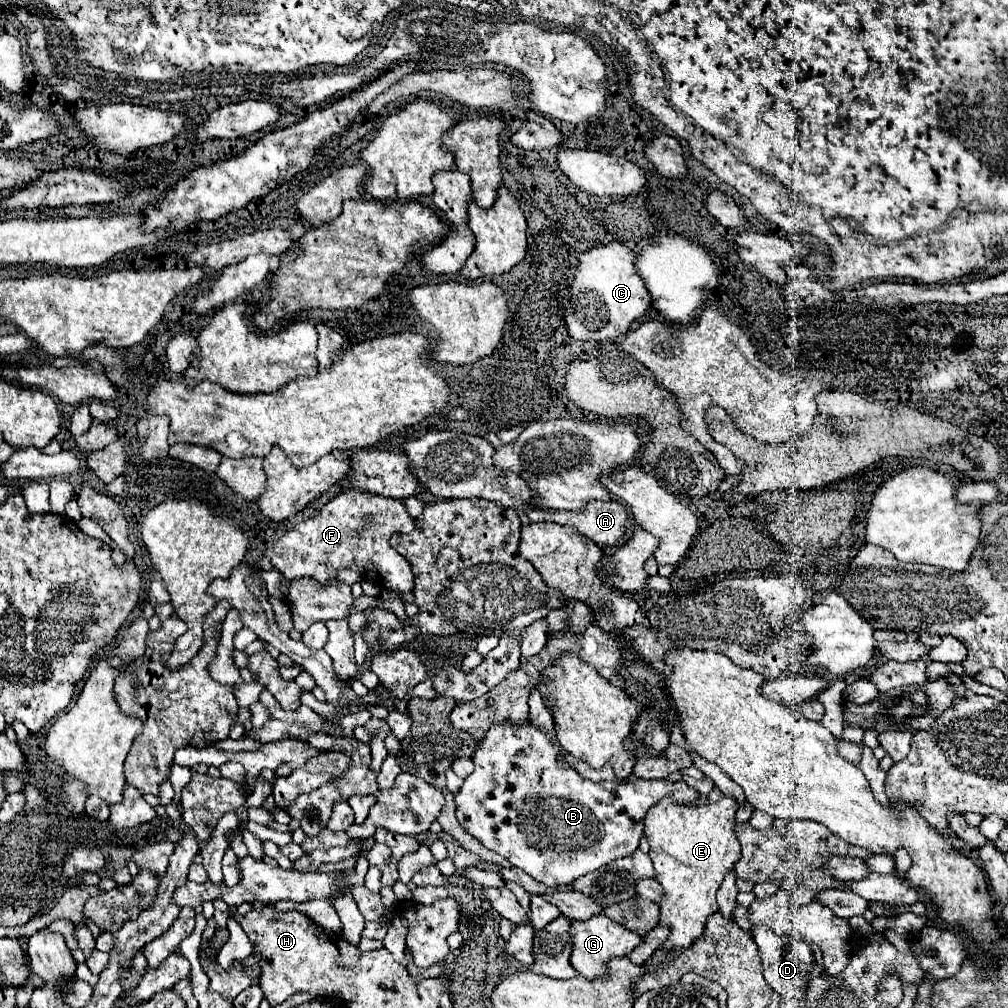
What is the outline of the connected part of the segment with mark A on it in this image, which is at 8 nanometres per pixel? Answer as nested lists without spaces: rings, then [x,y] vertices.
[[[589,501],[583,511],[531,509],[527,511],[527,519],[531,523],[553,521],[559,525],[575,527],[581,535],[589,537],[599,547],[621,543],[631,525],[625,505],[617,501]]]

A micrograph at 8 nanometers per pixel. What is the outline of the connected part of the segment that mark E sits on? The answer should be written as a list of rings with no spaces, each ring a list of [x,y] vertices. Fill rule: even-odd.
[[[721,797],[715,803],[697,805],[697,807],[681,807],[673,803],[671,799],[663,799],[657,803],[647,815],[645,815],[645,831],[643,835],[649,841],[649,857],[653,859],[655,867],[655,881],[663,889],[663,897],[659,901],[659,925],[669,929],[667,941],[661,945],[661,949],[673,959],[677,949],[689,947],[705,927],[705,919],[717,911],[717,899],[715,893],[723,881],[723,877],[733,869],[733,865],[739,859],[739,843],[733,833],[735,827],[735,813],[737,803],[731,797]]]

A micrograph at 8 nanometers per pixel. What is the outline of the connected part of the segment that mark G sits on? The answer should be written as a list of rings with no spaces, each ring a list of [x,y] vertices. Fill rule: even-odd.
[[[603,913],[593,915],[587,921],[573,921],[571,929],[571,939],[573,939],[573,951],[571,951],[571,965],[575,971],[585,975],[587,979],[595,977],[607,977],[607,961],[613,957],[625,957],[629,955],[635,947],[641,945],[641,937],[629,929],[625,929],[621,923],[611,921]]]

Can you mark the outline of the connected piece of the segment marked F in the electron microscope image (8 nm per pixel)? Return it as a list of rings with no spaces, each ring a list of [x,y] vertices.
[[[343,491],[323,505],[315,517],[285,531],[283,537],[261,555],[257,567],[265,571],[277,569],[287,579],[313,577],[323,583],[335,579],[337,571],[347,567],[357,571],[361,577],[375,581],[383,589],[411,593],[413,571],[407,559],[395,551],[389,542],[393,533],[405,531],[413,531],[413,517],[407,513],[403,501],[373,493]]]

